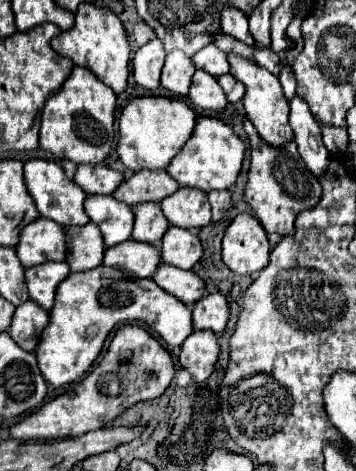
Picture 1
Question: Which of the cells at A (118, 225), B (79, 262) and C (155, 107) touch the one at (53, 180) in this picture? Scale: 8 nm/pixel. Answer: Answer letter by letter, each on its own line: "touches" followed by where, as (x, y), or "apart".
A: touches (85, 209)
B: touches (78, 225)
C: apart

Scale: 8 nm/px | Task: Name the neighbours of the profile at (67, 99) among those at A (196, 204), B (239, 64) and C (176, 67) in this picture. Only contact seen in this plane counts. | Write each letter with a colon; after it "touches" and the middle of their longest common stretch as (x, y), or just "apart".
A: apart
B: apart
C: apart

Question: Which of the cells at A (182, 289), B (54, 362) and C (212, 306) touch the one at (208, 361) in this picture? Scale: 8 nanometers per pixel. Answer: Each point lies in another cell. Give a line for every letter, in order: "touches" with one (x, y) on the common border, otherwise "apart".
A: apart
B: touches (186, 338)
C: touches (207, 328)

